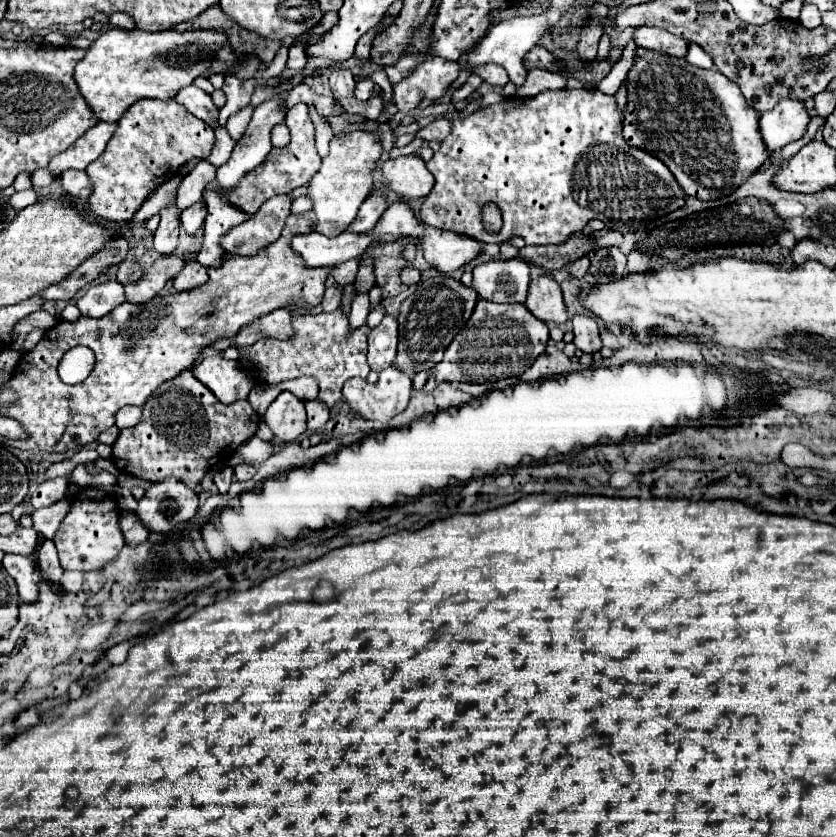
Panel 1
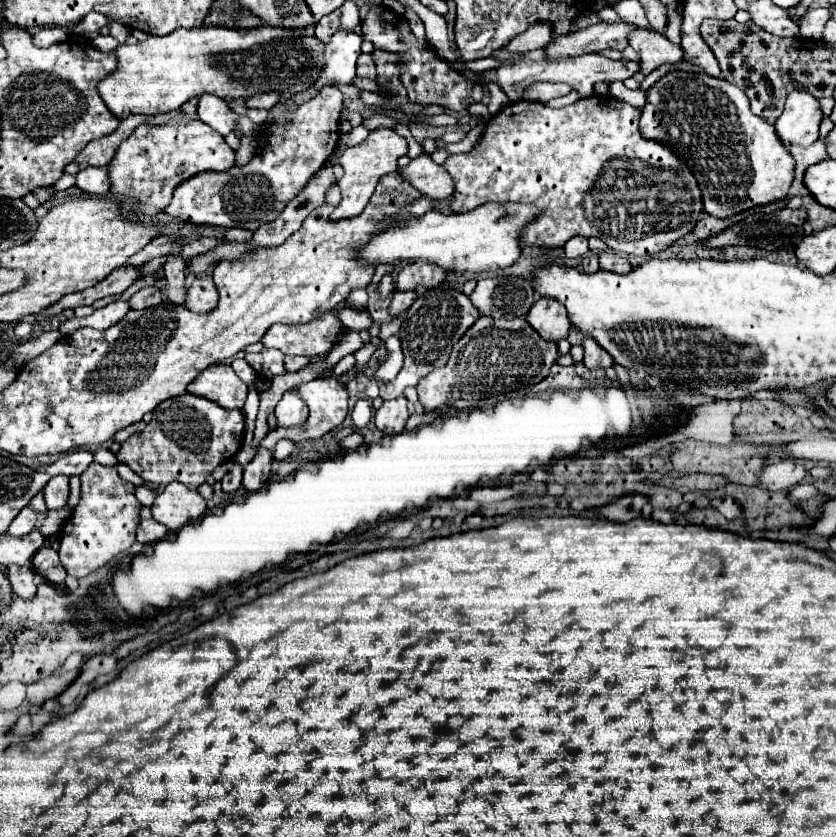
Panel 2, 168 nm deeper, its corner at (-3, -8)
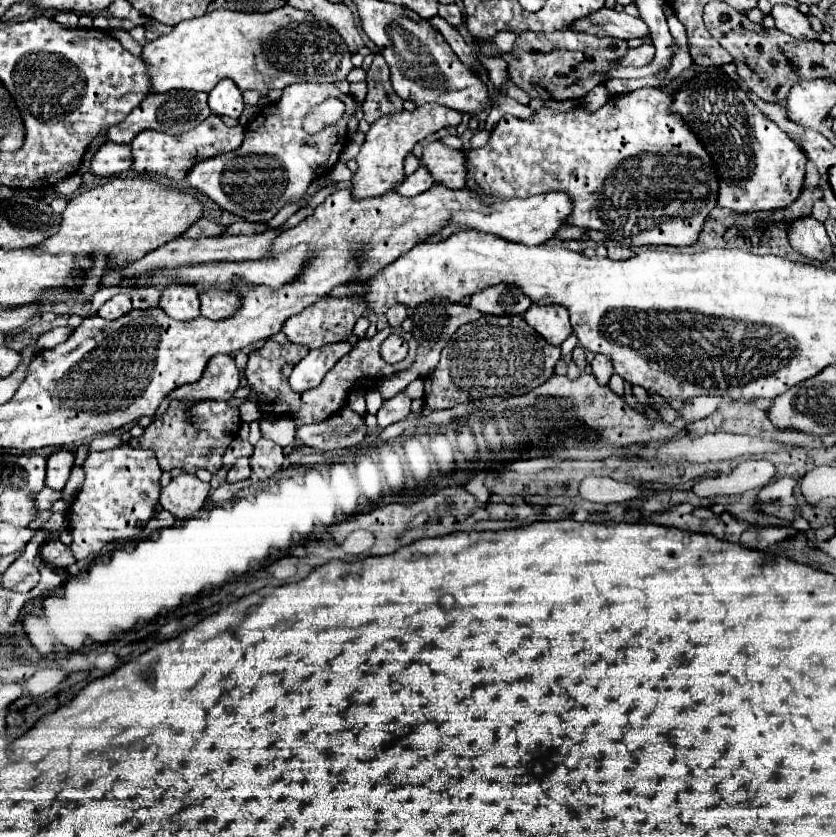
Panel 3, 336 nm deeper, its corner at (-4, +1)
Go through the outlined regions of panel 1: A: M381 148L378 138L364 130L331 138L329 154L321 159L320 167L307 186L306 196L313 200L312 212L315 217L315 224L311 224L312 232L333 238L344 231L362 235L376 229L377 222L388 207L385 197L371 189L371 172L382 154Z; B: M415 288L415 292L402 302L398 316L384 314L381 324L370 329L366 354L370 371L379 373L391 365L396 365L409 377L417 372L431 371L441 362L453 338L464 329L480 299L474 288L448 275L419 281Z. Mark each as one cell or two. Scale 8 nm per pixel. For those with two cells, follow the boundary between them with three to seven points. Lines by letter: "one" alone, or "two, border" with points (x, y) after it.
A: two, border (372, 192), (360, 203), (355, 216), (346, 226), (346, 230)
B: two, border (398, 316), (398, 341), (394, 364)

